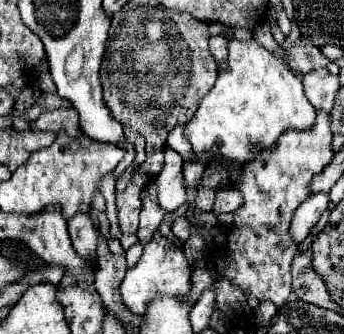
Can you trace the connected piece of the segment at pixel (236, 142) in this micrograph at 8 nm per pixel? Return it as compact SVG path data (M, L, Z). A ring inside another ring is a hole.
M254 38L248 42L230 40L228 64L224 70L218 68L218 78L200 100L194 118L184 128L184 136L196 154L212 152L228 160L250 162L256 152L272 148L284 130L308 130L314 118L316 110L304 96L300 76L278 54L266 50Z

